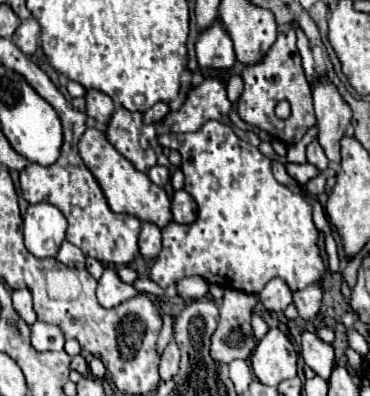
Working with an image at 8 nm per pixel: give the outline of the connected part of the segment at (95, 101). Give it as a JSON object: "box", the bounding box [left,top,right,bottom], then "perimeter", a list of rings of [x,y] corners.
{"box":[84,88,114,130],"perimeter":[[[94,88],[86,90],[84,100],[86,100],[88,116],[94,116],[98,122],[98,128],[102,130],[108,124],[110,114],[114,112],[114,102],[106,94],[102,94],[100,90],[94,90]]]}

